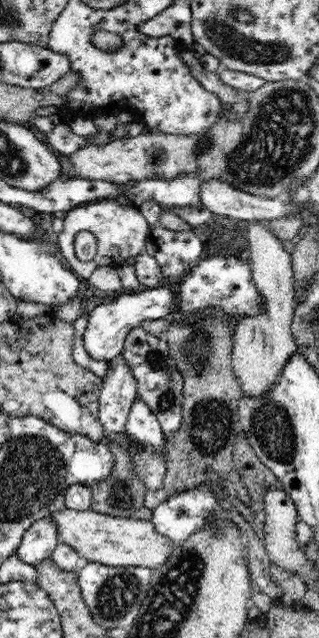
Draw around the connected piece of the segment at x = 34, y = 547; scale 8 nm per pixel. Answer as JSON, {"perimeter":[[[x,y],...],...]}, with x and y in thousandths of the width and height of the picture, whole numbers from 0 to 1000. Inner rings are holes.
{"perimeter":[[[160,809],[116,815],[82,831],[50,865],[56,875],[113,887],[138,875],[157,875],[185,851],[182,832]]]}

